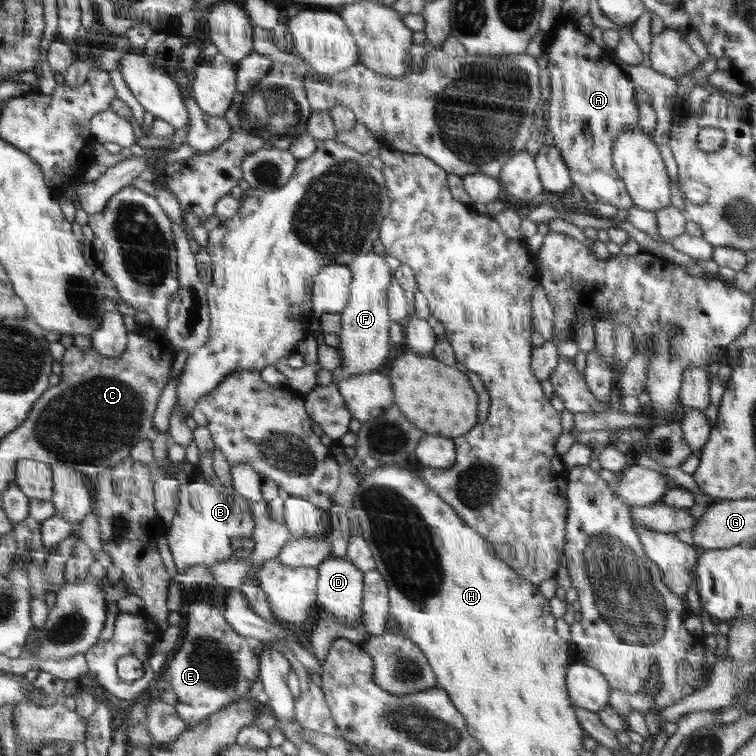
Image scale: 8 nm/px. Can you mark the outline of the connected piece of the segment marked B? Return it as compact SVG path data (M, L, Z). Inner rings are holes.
M203 476L191 477L188 483L179 487L178 506L176 514L165 531L168 546L175 562L177 572L182 574L194 564L219 563L232 553L230 540L232 538L251 538L255 529L255 520L251 513L251 504L245 496L236 491L220 491Z

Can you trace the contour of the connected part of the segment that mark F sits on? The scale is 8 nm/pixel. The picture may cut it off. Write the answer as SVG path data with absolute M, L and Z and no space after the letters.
M385 252L358 253L348 268L352 271L350 298L340 313L340 351L344 372L348 376L368 374L386 369L386 356L390 353L390 316L387 308L387 291L390 287L390 267L384 259Z

